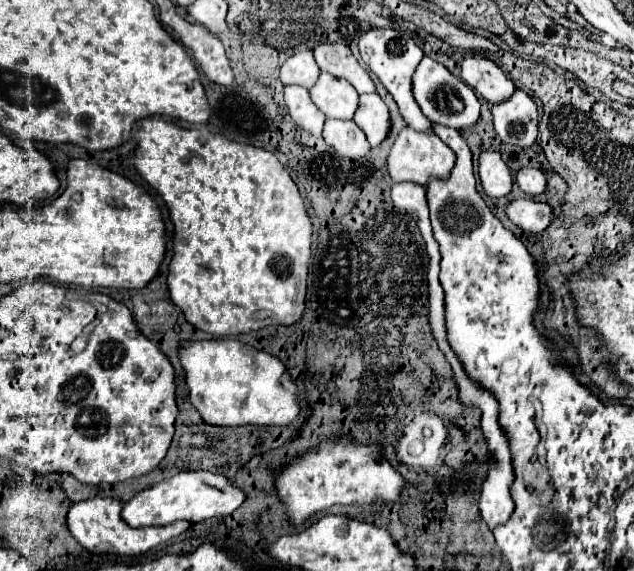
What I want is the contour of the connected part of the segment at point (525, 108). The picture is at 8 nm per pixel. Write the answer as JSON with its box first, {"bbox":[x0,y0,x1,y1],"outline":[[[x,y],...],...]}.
{"bbox":[493,89,539,147],"outline":[[[521,89],[507,103],[493,105],[493,123],[503,143],[531,147],[539,139],[539,113],[535,101]]]}

